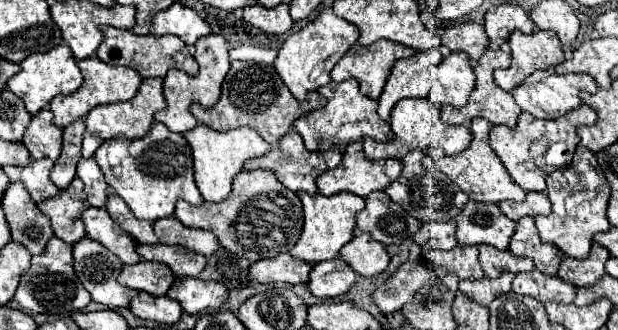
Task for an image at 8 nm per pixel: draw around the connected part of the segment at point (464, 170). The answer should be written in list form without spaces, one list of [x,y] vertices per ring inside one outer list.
[[[474,118],[470,124],[470,130],[474,134],[472,144],[468,146],[468,150],[448,156],[442,154],[442,150],[430,150],[428,156],[434,160],[436,168],[440,172],[444,172],[452,182],[456,182],[468,196],[470,200],[478,200],[478,202],[490,202],[490,204],[498,204],[502,200],[514,200],[514,202],[522,202],[522,198],[526,196],[526,192],[512,182],[510,174],[506,174],[504,164],[500,162],[500,158],[494,154],[494,150],[488,144],[488,134],[492,130],[492,124],[488,124],[484,118]]]

